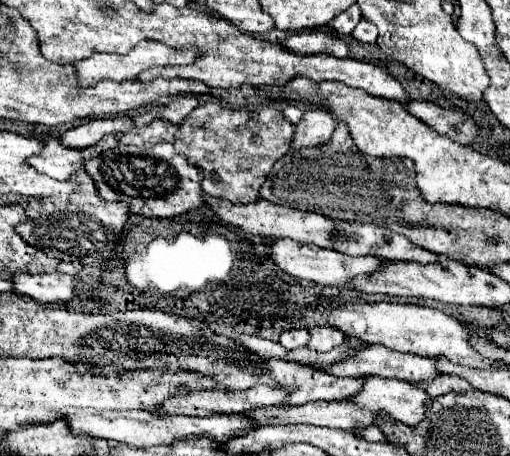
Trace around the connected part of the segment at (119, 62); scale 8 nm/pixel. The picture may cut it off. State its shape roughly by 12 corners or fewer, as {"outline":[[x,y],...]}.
{"outline":[[142,41],[128,55],[76,63],[80,87],[136,79],[156,65],[188,65],[198,51]]}

